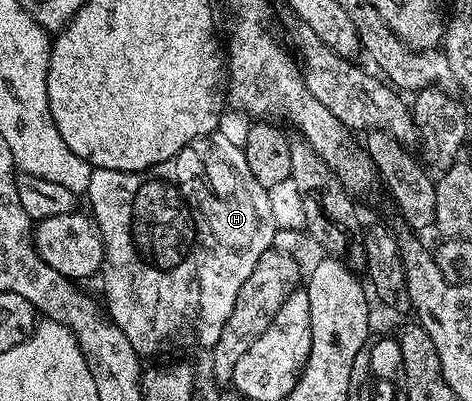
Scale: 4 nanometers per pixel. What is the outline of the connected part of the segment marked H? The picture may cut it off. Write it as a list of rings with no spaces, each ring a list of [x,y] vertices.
[[[216,131],[209,134],[208,137],[197,139],[191,145],[186,145],[176,157],[165,159],[165,163],[157,163],[153,167],[141,170],[140,173],[92,168],[91,178],[87,184],[85,200],[91,204],[89,213],[95,224],[99,226],[99,234],[103,240],[103,268],[101,270],[101,278],[103,277],[103,297],[107,300],[105,313],[111,322],[119,328],[121,335],[125,335],[125,339],[129,339],[129,343],[133,343],[135,352],[139,354],[140,358],[147,359],[147,357],[153,356],[154,353],[167,353],[170,349],[203,349],[203,351],[209,351],[215,346],[217,339],[221,339],[221,330],[225,328],[225,319],[229,319],[229,315],[233,311],[233,303],[237,303],[237,291],[241,291],[241,283],[245,283],[245,279],[249,279],[249,275],[253,275],[253,267],[257,267],[257,259],[261,259],[261,255],[265,255],[265,251],[276,244],[275,233],[277,234],[277,226],[273,219],[273,207],[269,207],[269,195],[267,191],[266,187],[261,183],[257,183],[257,179],[253,179],[253,171],[249,171],[249,163],[245,159],[242,148],[240,148],[236,142],[234,145],[234,143],[223,134],[223,131]]]

